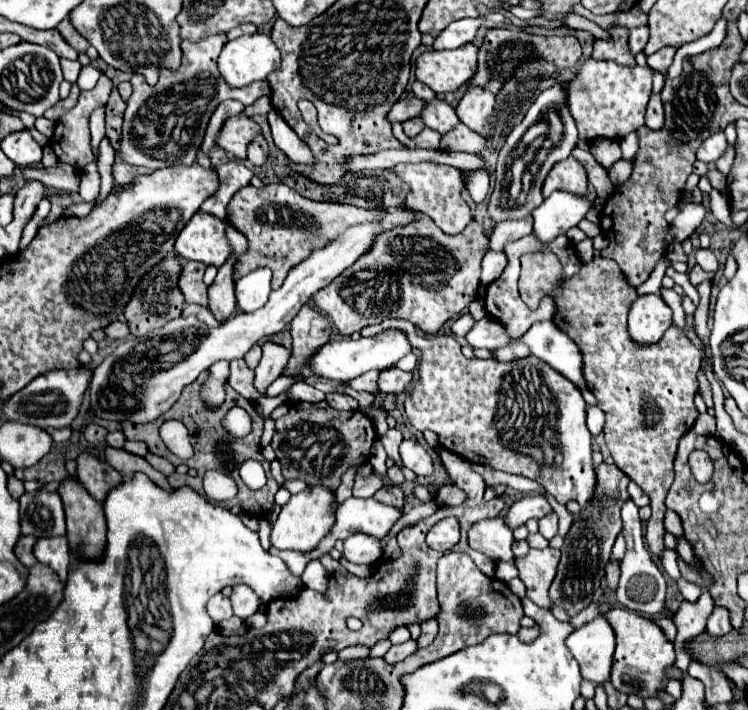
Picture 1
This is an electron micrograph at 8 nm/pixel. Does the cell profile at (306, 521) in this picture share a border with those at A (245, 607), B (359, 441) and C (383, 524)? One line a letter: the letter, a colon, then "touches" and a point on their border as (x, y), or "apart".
A: apart
B: touches (323, 485)
C: touches (313, 548)

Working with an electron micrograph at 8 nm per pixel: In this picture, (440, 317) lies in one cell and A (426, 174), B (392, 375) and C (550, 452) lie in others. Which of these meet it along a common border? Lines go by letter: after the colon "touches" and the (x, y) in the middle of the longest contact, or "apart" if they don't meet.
A: touches (441, 228)
B: apart
C: touches (394, 318)

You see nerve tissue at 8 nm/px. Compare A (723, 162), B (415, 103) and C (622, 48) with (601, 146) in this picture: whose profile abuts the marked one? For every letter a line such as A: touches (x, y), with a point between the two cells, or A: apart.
A: apart
B: apart
C: apart

